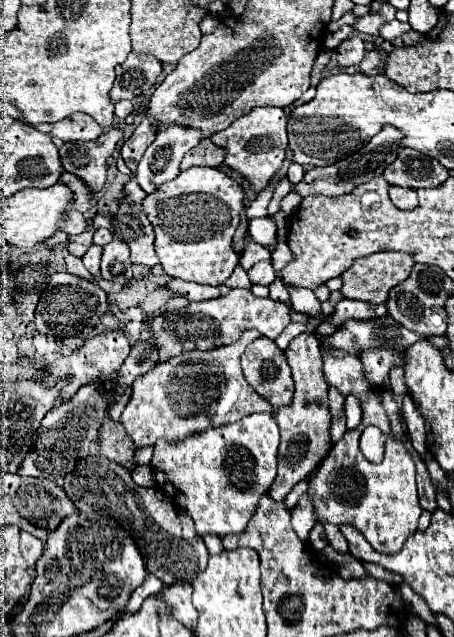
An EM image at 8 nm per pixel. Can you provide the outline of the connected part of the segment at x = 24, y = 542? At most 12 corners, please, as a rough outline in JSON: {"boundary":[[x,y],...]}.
{"boundary":[[28,532],[20,534],[22,556],[34,568],[44,542]]}

